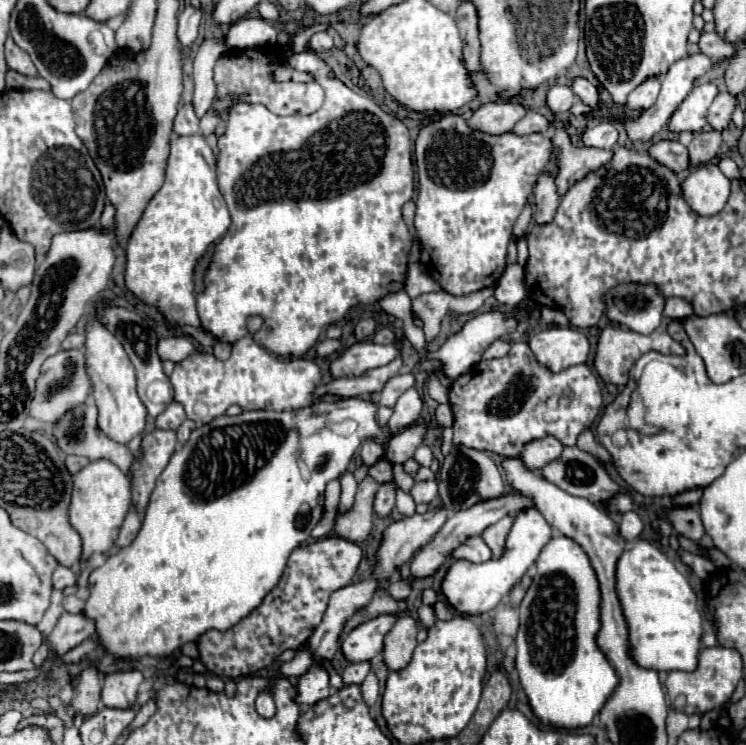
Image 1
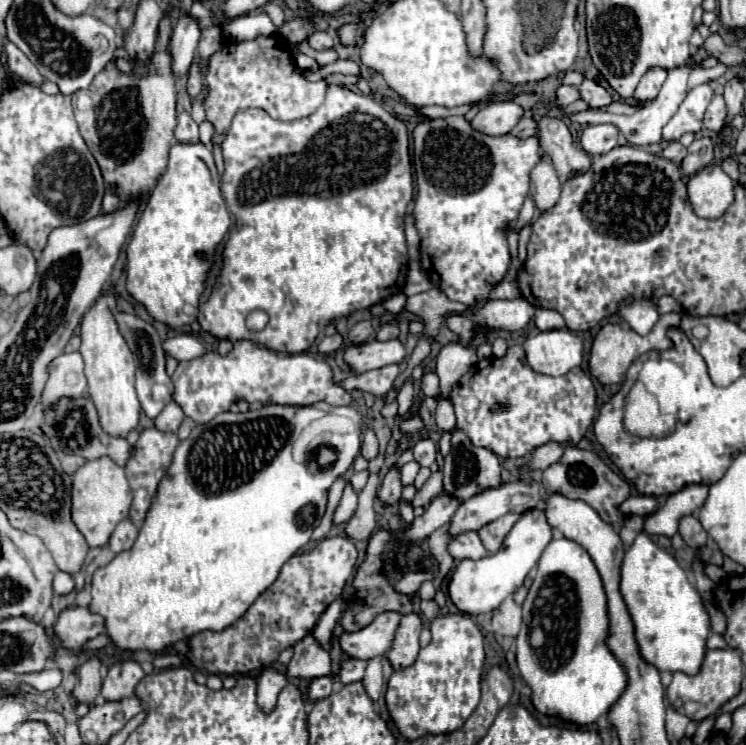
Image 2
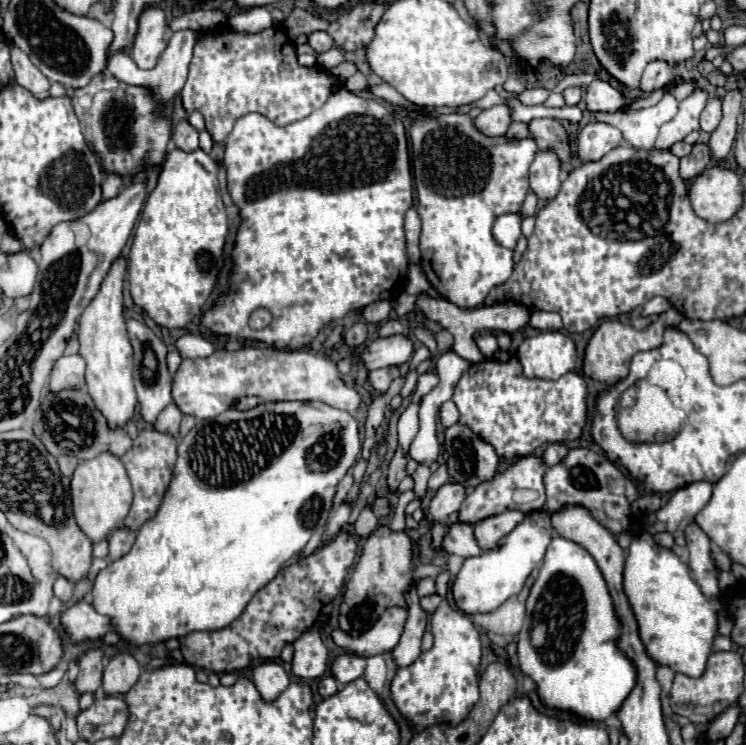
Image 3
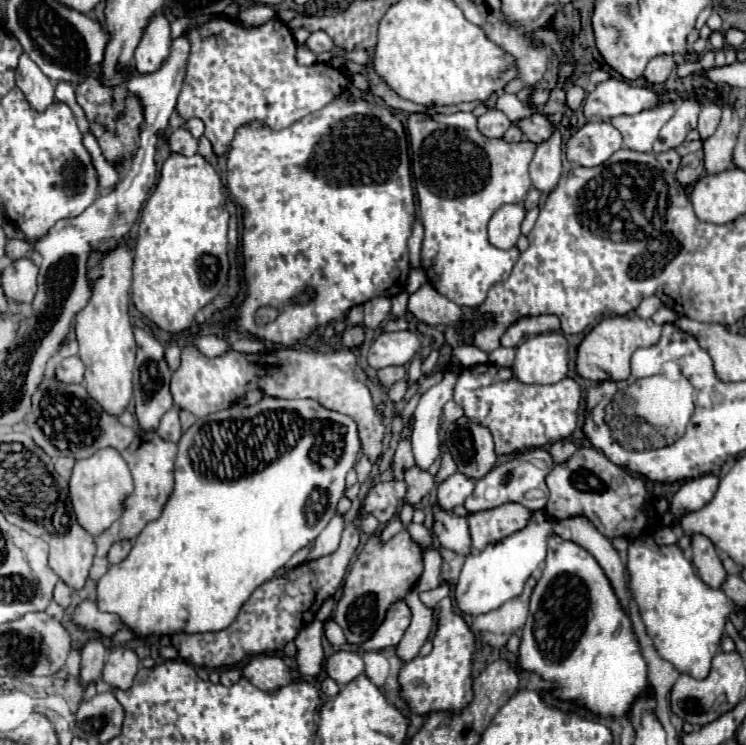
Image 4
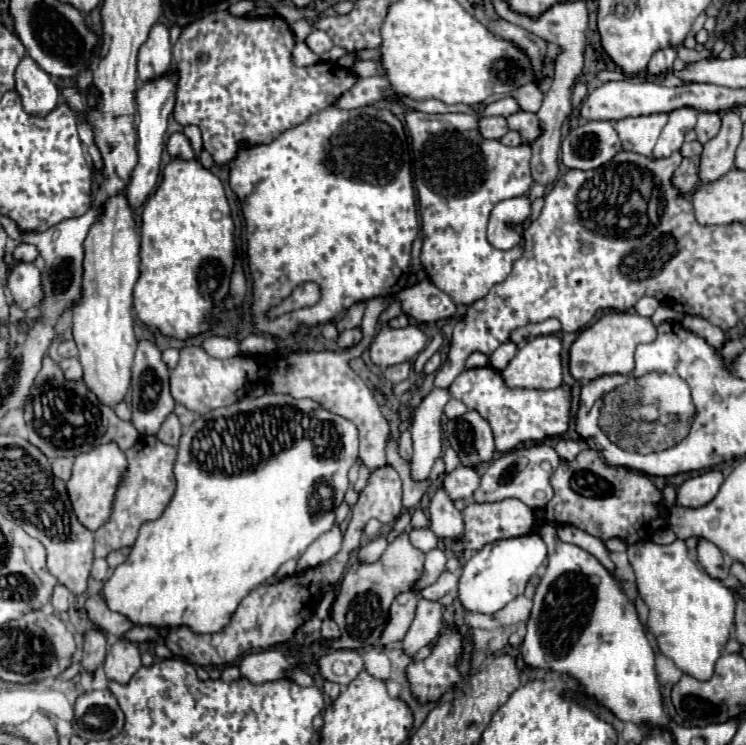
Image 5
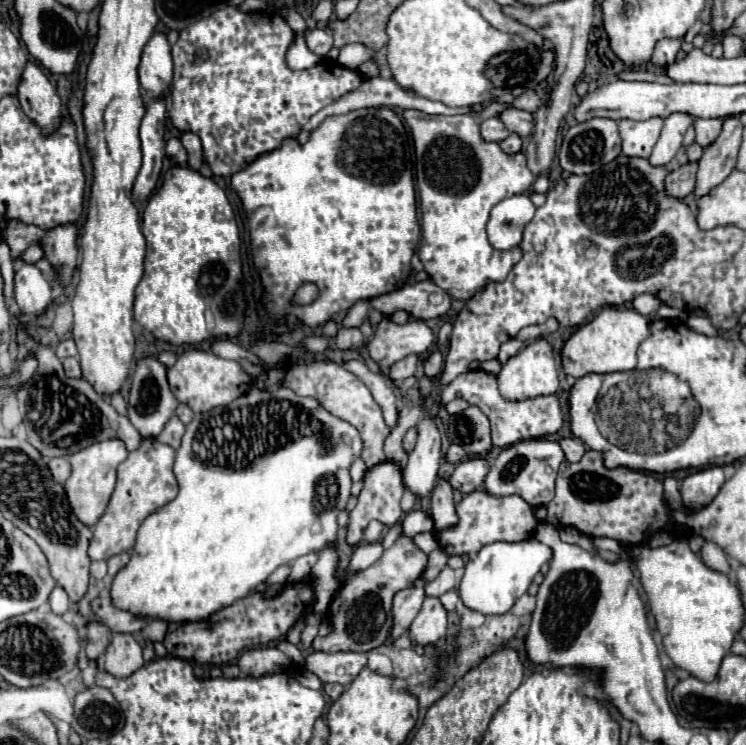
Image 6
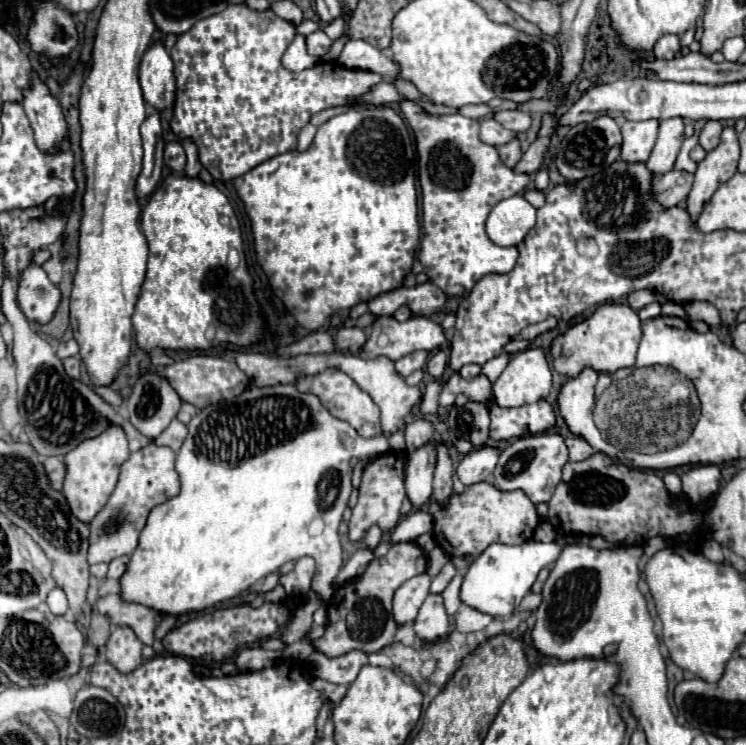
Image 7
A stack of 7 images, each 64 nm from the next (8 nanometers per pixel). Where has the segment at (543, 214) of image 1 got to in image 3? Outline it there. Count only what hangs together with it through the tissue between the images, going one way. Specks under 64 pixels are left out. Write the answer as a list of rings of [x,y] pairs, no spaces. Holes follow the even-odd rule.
[[[552,148],[538,150],[530,166],[530,188],[532,192],[548,202],[560,190],[560,158]]]

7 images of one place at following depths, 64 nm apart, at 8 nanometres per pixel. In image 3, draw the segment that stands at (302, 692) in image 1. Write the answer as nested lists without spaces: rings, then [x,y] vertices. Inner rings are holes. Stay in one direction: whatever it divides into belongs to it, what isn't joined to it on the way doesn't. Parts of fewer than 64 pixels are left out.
[[[322,678],[318,684],[318,694],[322,698],[328,698],[332,694],[336,694],[336,680],[334,678]]]

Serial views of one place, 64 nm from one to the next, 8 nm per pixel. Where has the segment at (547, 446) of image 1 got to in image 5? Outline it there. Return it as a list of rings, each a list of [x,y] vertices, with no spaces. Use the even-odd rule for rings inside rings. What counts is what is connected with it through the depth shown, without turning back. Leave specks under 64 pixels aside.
[[[558,440],[558,444],[556,444],[556,452],[566,462],[574,460],[580,454],[580,450],[582,450],[582,446],[578,442],[574,442],[574,440]]]

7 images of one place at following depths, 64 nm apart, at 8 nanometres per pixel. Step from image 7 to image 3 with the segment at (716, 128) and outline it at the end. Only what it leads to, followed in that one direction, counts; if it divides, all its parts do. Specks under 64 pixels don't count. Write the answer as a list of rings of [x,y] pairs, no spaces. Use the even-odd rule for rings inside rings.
[[[714,98],[714,100],[710,100],[710,102],[706,104],[704,112],[700,114],[700,130],[702,130],[702,132],[712,134],[712,132],[718,128],[718,122],[720,122],[720,118],[722,118],[720,104],[722,104],[720,98]]]

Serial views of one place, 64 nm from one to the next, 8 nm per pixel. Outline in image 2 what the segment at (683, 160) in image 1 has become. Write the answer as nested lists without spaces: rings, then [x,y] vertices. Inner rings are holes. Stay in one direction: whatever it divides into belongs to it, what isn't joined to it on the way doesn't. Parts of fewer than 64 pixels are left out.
[[[670,142],[670,144],[664,148],[662,156],[668,158],[668,160],[672,160],[672,162],[676,162],[676,164],[680,164],[682,158],[686,156],[686,148],[684,148],[680,142]]]

